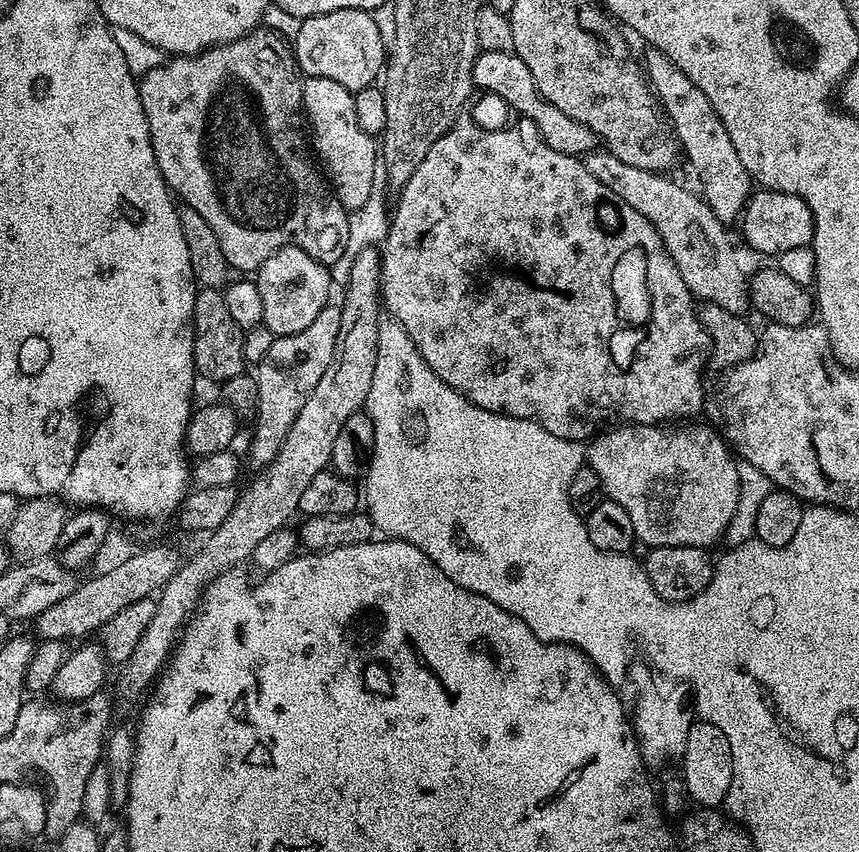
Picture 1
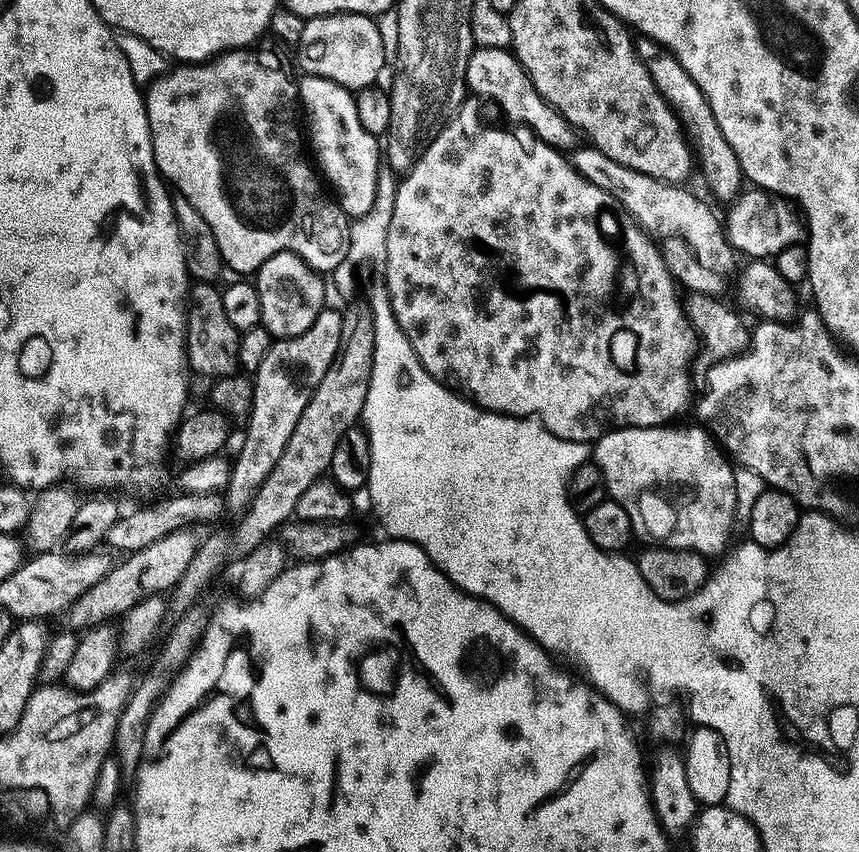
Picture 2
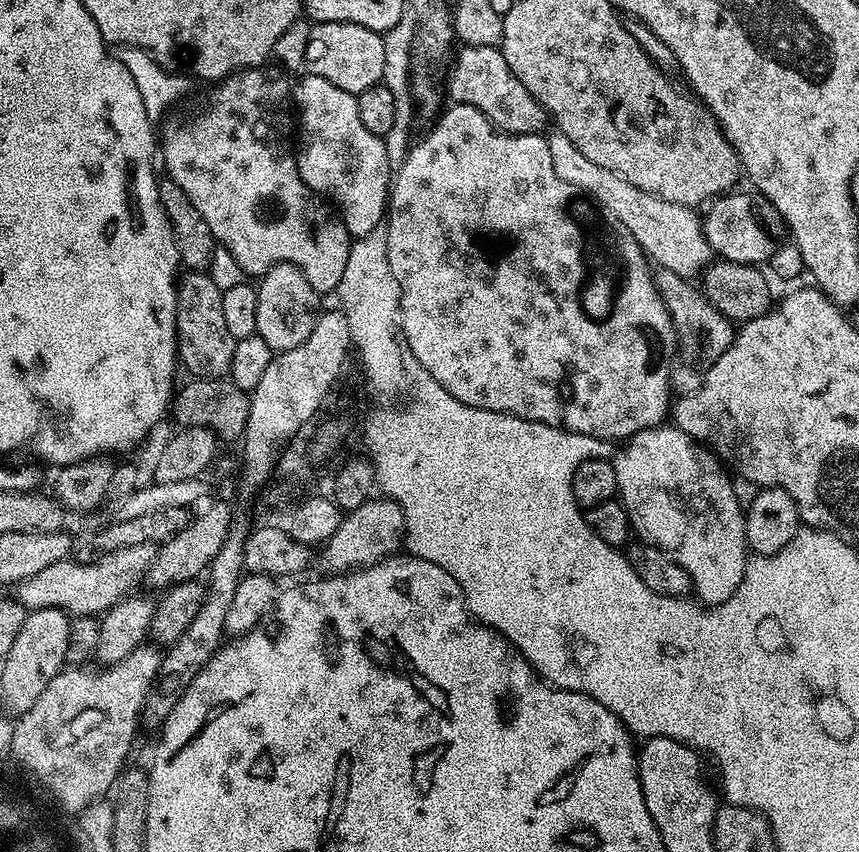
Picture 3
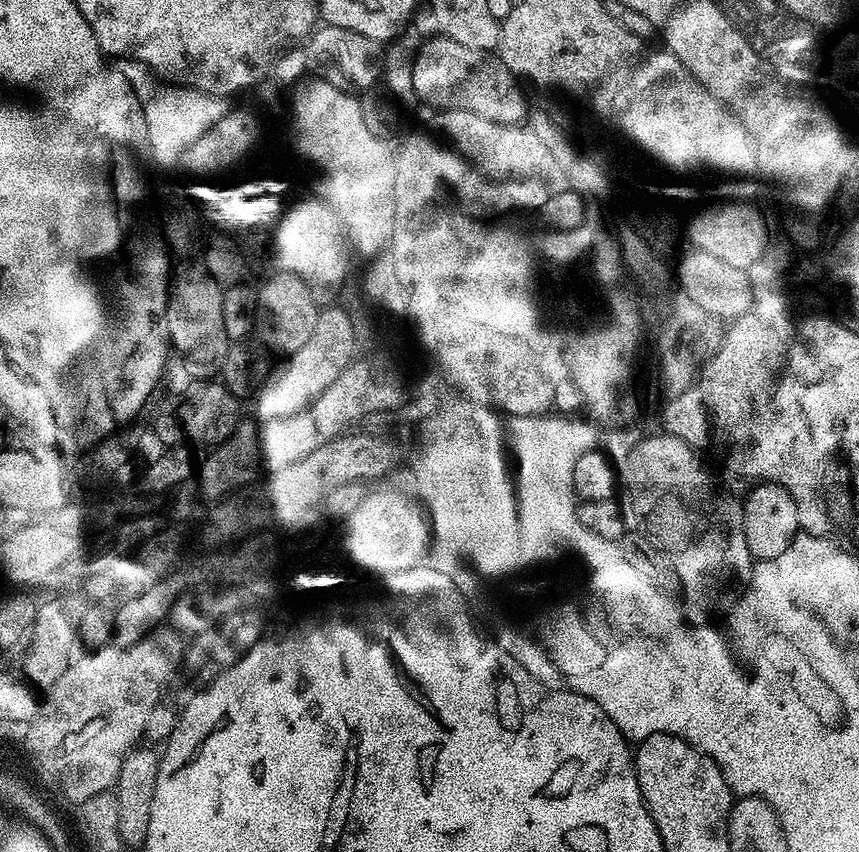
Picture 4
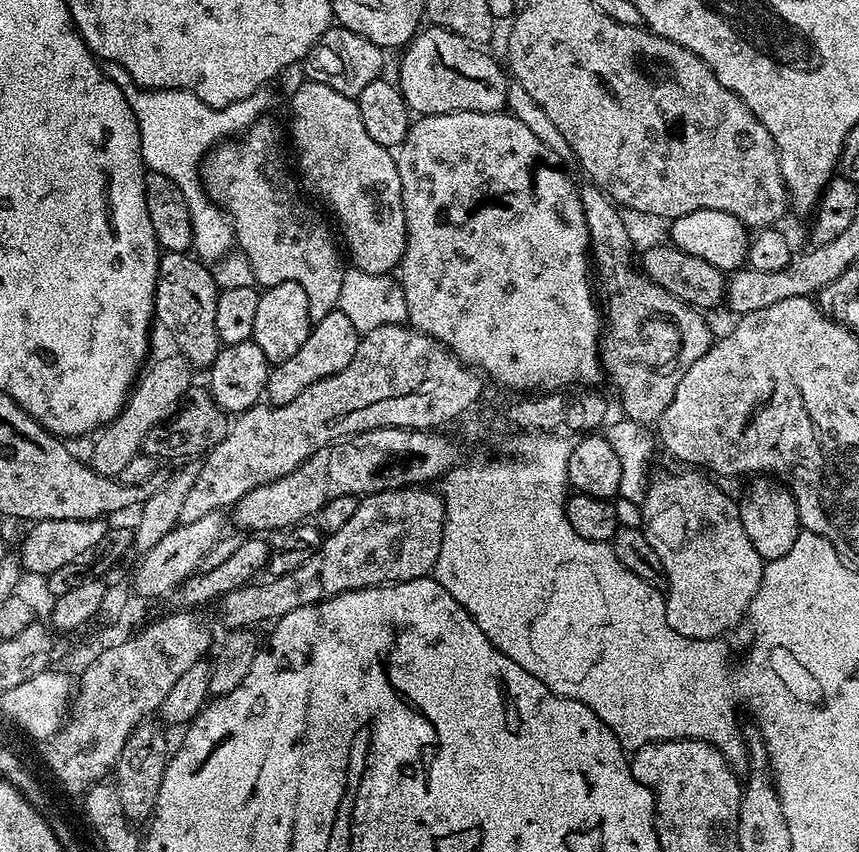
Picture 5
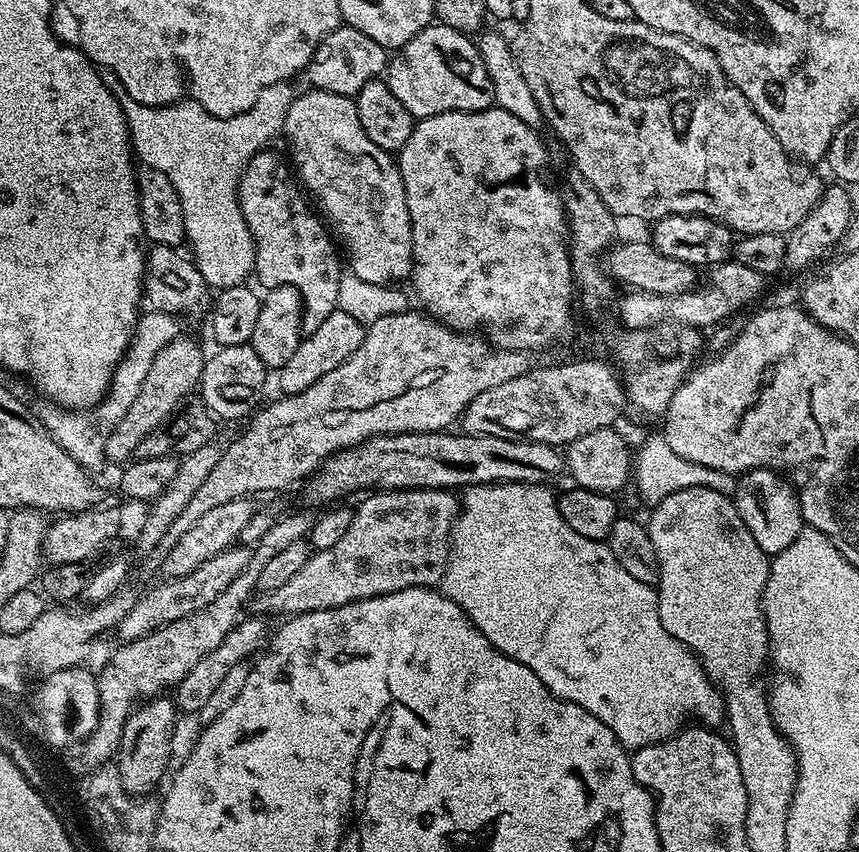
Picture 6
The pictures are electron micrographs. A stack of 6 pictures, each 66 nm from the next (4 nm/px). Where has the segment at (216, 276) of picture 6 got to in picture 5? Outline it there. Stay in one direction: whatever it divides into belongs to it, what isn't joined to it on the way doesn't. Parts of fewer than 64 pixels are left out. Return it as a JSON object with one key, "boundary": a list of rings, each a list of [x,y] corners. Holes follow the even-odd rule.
{"boundary":[[[107,62],[103,65],[105,74],[113,80],[114,83],[123,86],[124,97],[130,102],[132,112],[136,115],[138,130],[140,131],[140,149],[144,159],[145,169],[166,174],[182,190],[186,198],[186,206],[190,206],[190,222],[192,223],[192,248],[195,255],[203,260],[205,264],[215,265],[215,260],[220,260],[227,254],[231,248],[234,248],[233,223],[229,213],[221,205],[212,200],[206,193],[201,183],[201,165],[204,163],[205,156],[212,151],[225,138],[235,137],[251,128],[256,121],[259,121],[264,111],[271,106],[272,100],[267,96],[267,91],[261,90],[245,100],[236,100],[230,106],[225,108],[212,108],[206,102],[202,102],[193,92],[187,92],[181,88],[154,88],[146,89],[138,84],[129,82],[128,72],[118,66],[118,62]]]}

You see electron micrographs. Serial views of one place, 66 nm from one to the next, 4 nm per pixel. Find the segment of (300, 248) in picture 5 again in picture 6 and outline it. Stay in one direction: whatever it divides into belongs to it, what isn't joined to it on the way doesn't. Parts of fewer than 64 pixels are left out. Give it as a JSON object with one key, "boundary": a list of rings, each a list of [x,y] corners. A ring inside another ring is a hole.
{"boundary":[[[272,150],[253,156],[240,179],[240,208],[255,242],[254,276],[266,290],[284,285],[299,290],[304,306],[301,333],[308,335],[339,307],[342,260],[333,237],[325,229],[313,232],[314,220],[300,199],[301,193],[292,189],[296,180],[285,164]]]}

